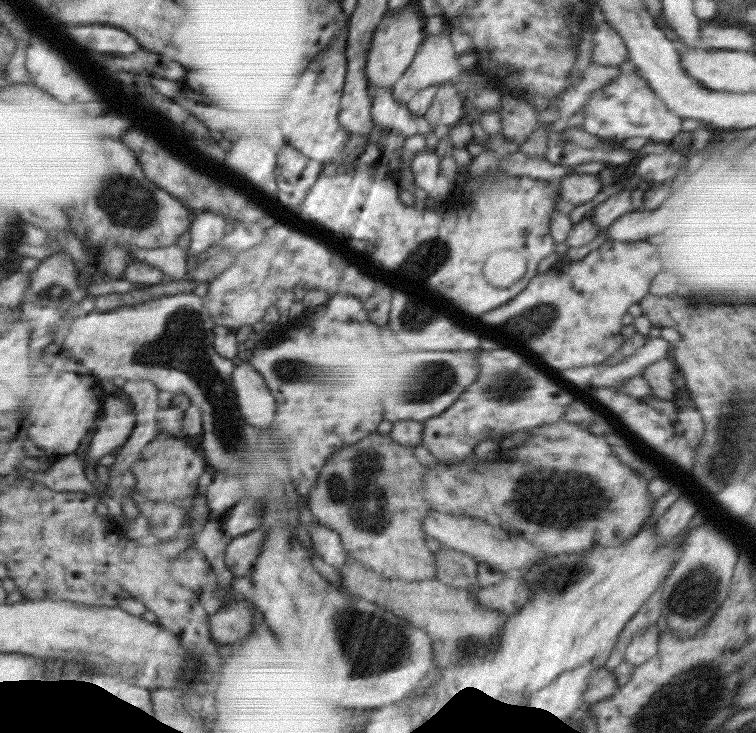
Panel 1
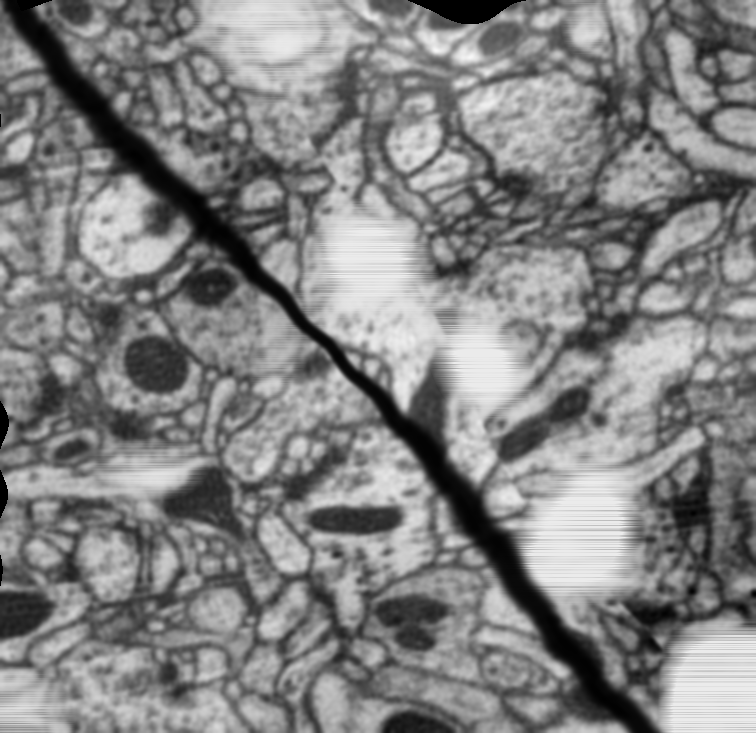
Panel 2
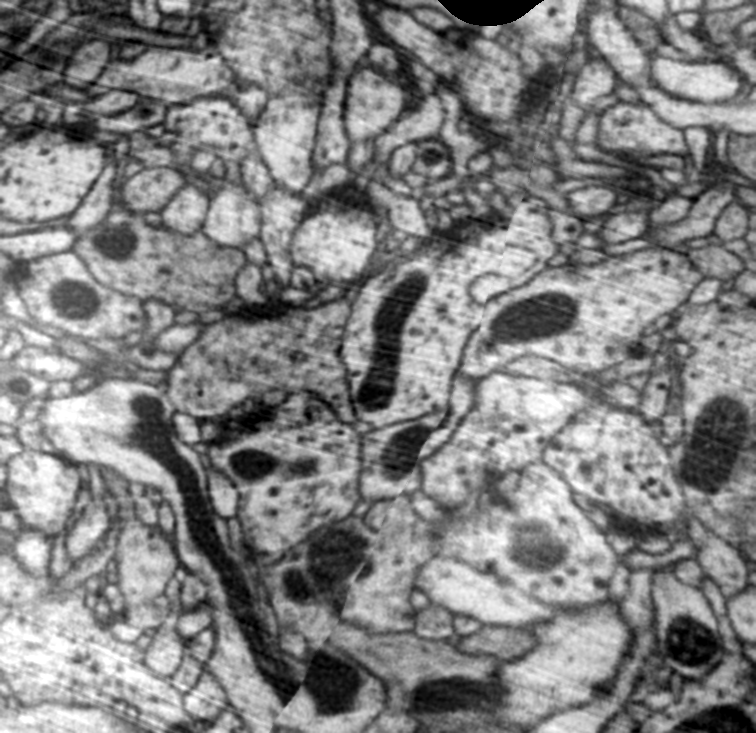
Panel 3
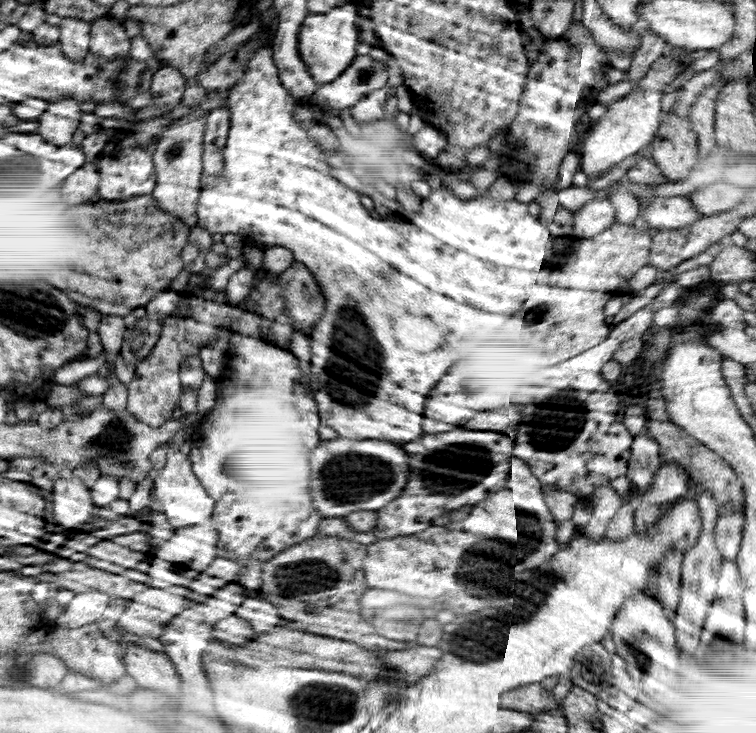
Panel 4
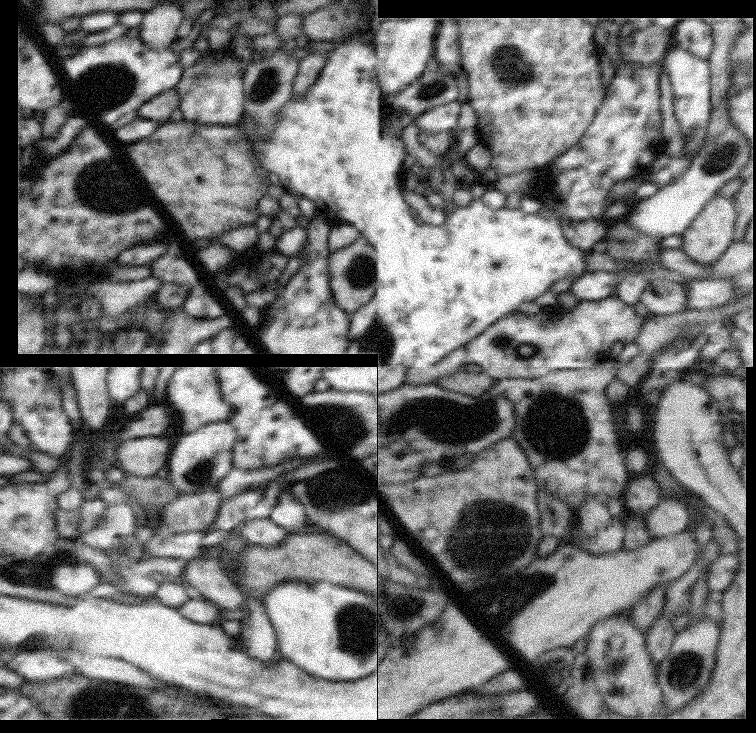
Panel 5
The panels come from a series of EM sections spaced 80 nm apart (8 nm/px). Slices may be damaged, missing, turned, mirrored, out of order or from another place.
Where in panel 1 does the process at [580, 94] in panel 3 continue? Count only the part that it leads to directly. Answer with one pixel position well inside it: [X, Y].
[608, 49]

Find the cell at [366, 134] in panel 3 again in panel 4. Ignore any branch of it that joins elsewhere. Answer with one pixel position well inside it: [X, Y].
[329, 41]

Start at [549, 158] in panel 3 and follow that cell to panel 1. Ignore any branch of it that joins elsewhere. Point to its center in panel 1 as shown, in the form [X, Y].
[518, 121]

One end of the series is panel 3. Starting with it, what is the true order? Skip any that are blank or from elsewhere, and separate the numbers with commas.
3, 1, 2, 4, 5

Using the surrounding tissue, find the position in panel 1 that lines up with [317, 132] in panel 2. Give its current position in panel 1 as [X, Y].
[306, 50]

